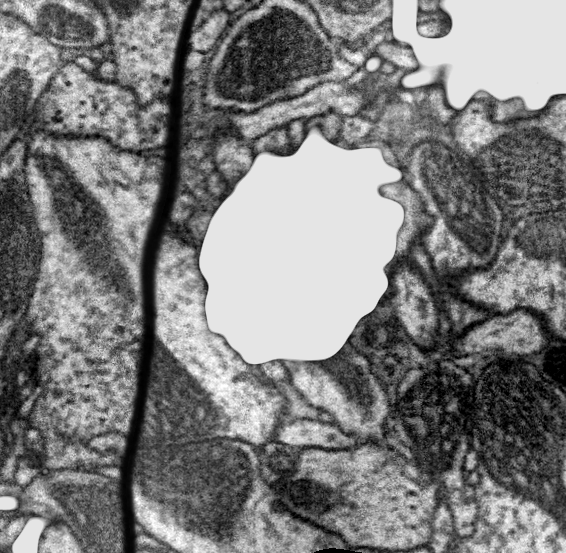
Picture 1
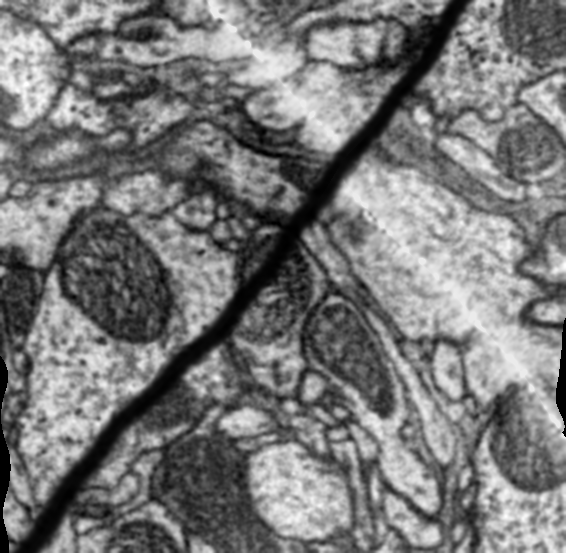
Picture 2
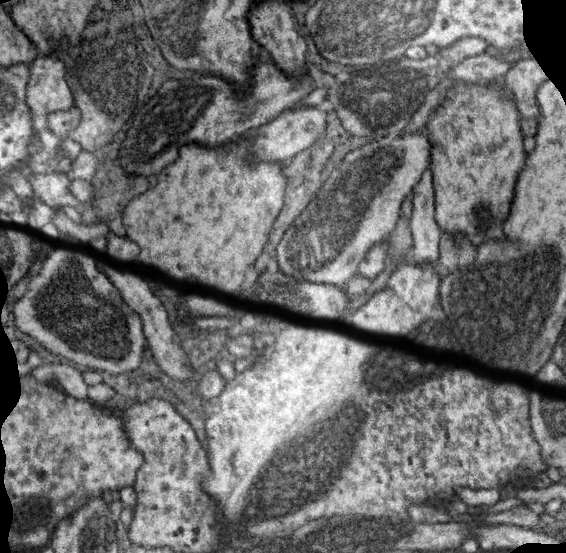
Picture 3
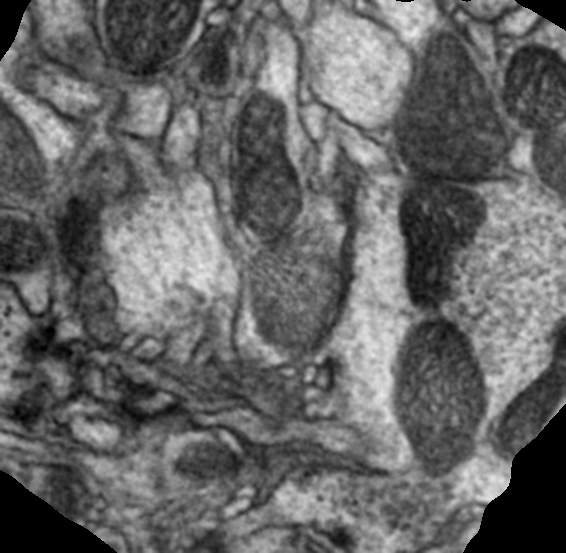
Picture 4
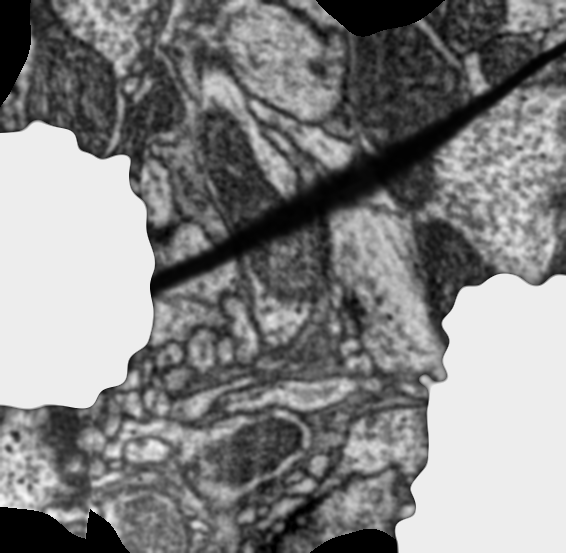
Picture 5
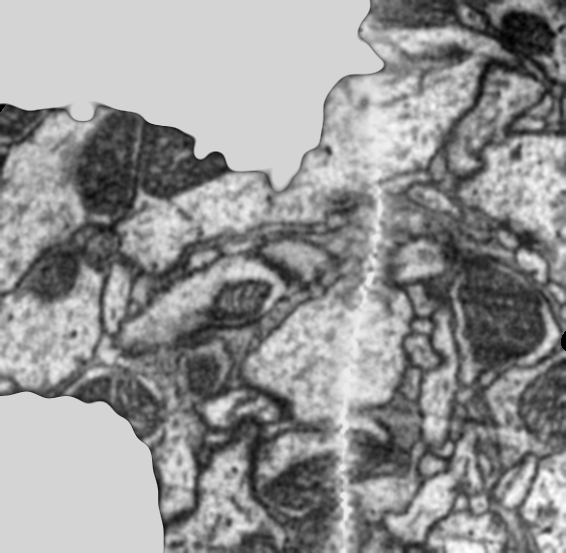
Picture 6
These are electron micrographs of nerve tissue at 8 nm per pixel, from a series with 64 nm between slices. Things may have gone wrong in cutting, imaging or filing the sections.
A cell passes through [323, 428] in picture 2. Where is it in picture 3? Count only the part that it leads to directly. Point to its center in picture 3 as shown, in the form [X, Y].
[371, 266]

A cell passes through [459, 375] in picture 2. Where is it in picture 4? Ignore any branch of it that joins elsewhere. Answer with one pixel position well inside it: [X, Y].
[178, 143]

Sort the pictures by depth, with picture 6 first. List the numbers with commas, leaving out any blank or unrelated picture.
6, 1, 3, 5, 4, 2

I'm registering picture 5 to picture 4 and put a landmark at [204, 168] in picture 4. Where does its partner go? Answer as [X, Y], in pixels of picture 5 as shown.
[184, 207]

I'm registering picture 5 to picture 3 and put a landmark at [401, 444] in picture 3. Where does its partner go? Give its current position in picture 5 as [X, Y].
[490, 215]

